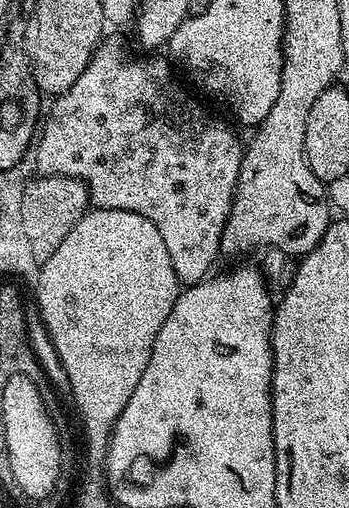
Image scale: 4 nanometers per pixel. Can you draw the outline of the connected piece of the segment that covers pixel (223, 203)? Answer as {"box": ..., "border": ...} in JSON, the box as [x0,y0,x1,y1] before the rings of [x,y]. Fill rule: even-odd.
{"box":[32,40,243,287],"border":[[[103,40],[98,49],[92,55],[88,67],[84,67],[84,75],[68,87],[68,91],[57,94],[50,105],[50,110],[45,110],[44,120],[40,125],[40,132],[36,137],[36,148],[32,157],[38,160],[37,172],[51,177],[75,177],[80,179],[90,193],[90,203],[96,209],[119,209],[120,211],[132,211],[136,215],[144,215],[144,219],[152,219],[156,223],[156,231],[160,231],[160,239],[164,239],[164,247],[168,247],[168,259],[172,259],[172,271],[176,271],[179,282],[189,287],[205,281],[211,276],[214,260],[219,260],[222,248],[220,239],[224,231],[224,223],[230,214],[232,199],[236,191],[236,179],[240,175],[240,163],[242,162],[243,142],[238,142],[238,137],[218,117],[213,117],[198,101],[190,98],[190,93],[182,89],[180,82],[174,78],[175,70],[171,62],[162,55],[146,55],[143,61],[137,61],[130,57],[130,53],[118,41]]]}

